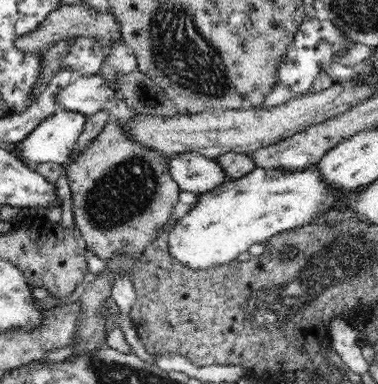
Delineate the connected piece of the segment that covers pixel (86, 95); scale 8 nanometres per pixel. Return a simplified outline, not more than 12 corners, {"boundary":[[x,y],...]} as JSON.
{"boundary":[[99,73],[81,75],[52,98],[88,116],[106,109],[113,121],[138,115]]}

